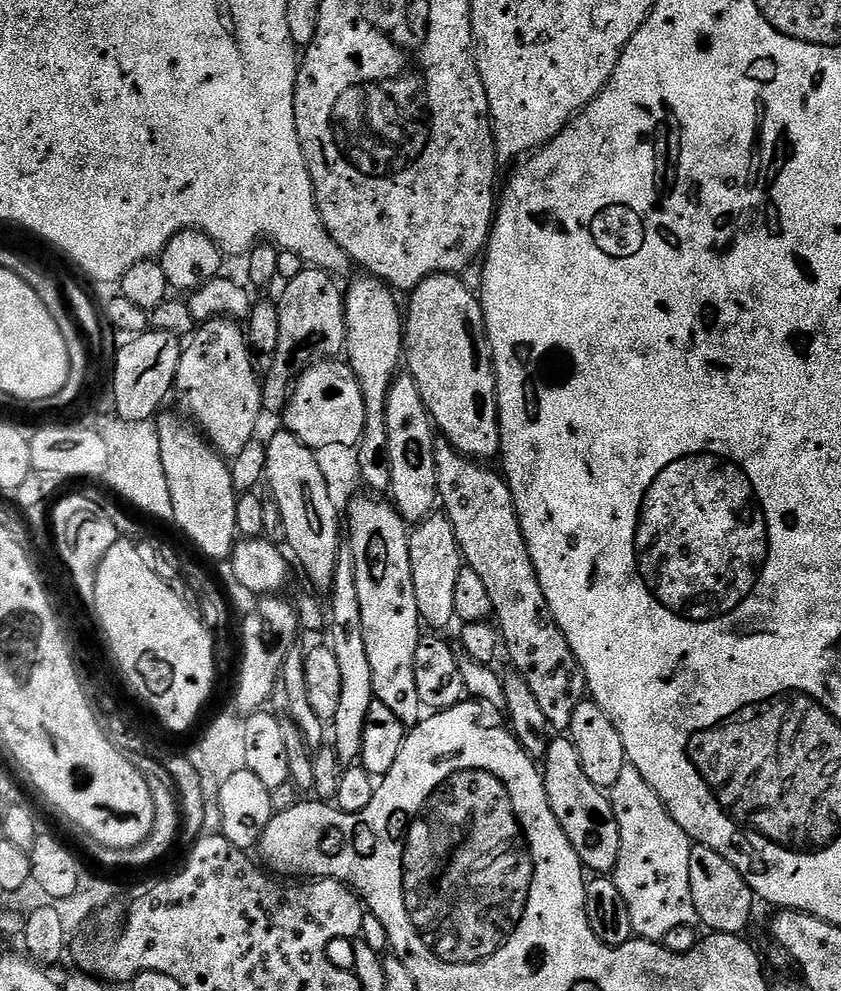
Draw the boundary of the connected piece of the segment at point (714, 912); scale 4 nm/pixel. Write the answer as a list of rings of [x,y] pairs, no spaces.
[[[701,844],[693,847],[690,854],[690,894],[694,898],[697,921],[701,925],[704,923],[709,933],[739,936],[752,920],[752,888],[742,874],[738,874],[738,870],[734,870],[734,866],[730,866],[722,854],[718,854],[718,850],[710,850]]]

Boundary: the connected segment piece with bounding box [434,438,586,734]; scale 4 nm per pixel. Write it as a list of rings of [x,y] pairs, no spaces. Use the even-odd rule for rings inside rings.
[[[443,438],[437,439],[434,460],[443,515],[454,526],[463,563],[482,577],[490,594],[494,620],[506,656],[508,652],[512,659],[511,667],[538,698],[549,729],[567,733],[574,710],[586,698],[584,671],[546,602],[546,594],[542,594],[508,482],[499,471],[491,472],[481,461],[463,456]]]

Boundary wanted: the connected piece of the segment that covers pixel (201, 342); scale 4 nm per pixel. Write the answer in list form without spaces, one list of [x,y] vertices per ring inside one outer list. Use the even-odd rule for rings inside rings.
[[[231,318],[203,321],[183,345],[174,385],[174,396],[180,399],[179,411],[208,437],[208,443],[225,458],[242,454],[242,450],[246,450],[246,446],[253,443],[255,436],[252,435],[260,424],[264,406],[262,384],[258,376],[256,380],[256,375],[258,369],[252,349],[248,347],[245,329]]]

